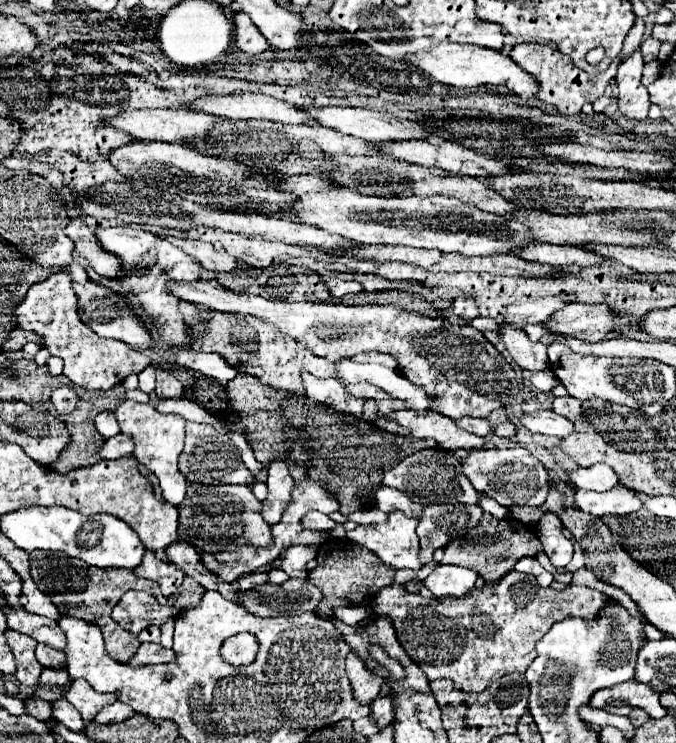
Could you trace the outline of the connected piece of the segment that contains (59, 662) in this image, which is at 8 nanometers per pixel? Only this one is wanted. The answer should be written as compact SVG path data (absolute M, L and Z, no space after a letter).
M38 644L38 648L36 648L36 658L38 658L38 662L42 664L42 666L46 666L46 668L58 668L58 666L64 666L64 662L66 662L66 654L62 652L62 650L56 650L56 648L50 648L50 646L46 646L46 644Z

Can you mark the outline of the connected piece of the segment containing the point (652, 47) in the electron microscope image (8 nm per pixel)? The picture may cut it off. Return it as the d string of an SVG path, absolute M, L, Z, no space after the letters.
M652 36L642 44L640 52L642 52L642 58L644 62L652 62L658 58L658 48L660 48L660 40L654 40Z

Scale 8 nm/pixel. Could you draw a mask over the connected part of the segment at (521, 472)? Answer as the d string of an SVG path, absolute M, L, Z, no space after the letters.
M516 446L516 448L510 448L510 450L468 450L466 458L460 460L462 464L462 474L470 480L470 484L476 488L476 492L482 492L490 498L494 498L498 504L505 507L511 507L513 504L518 506L533 506L540 507L545 502L548 495L548 488L550 488L550 476L544 468L542 462L538 462L530 450L522 448L522 446Z

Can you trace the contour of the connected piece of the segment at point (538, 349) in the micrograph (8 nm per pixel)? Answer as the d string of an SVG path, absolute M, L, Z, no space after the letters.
M502 324L500 328L500 336L502 342L506 344L506 350L510 352L512 360L522 368L522 370L530 370L530 372L538 372L538 370L548 370L550 362L548 362L548 354L546 354L546 344L542 342L530 342L526 338L524 330L516 330L510 324Z

